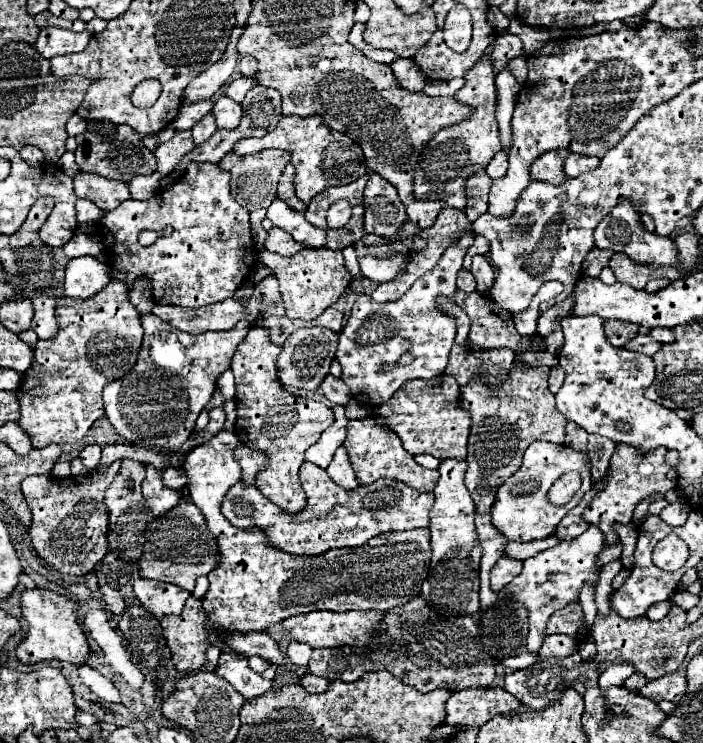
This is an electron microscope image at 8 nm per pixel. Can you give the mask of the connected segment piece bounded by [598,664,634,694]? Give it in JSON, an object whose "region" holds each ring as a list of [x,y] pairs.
{"region":[[[612,664],[608,670],[602,672],[602,676],[598,678],[598,688],[602,694],[608,692],[610,686],[622,686],[624,680],[632,674],[632,666],[628,664]]]}

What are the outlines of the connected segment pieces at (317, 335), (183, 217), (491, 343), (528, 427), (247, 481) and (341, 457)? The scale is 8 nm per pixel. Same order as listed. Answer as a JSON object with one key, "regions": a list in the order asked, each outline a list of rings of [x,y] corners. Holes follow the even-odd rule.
{"regions":[[[[310,326],[292,332],[282,346],[282,354],[278,356],[280,382],[288,388],[294,386],[294,388],[304,388],[308,392],[314,392],[330,370],[330,364],[336,354],[336,344],[338,344],[338,334],[322,326]]],[[[190,162],[182,178],[172,188],[160,190],[156,198],[144,202],[130,198],[116,210],[104,212],[100,232],[106,248],[116,254],[112,278],[126,282],[126,286],[132,286],[140,276],[150,278],[154,300],[160,304],[200,308],[232,298],[258,260],[248,214],[232,198],[226,170],[212,162]],[[168,224],[174,226],[170,236],[160,236],[152,246],[140,246],[138,234],[142,230],[164,230]]],[[[458,290],[454,302],[468,314],[470,318],[470,334],[468,342],[480,346],[482,350],[502,350],[508,348],[518,352],[520,334],[514,328],[512,314],[500,308],[492,298],[478,292]]],[[[512,366],[510,380],[498,388],[490,390],[482,384],[480,376],[472,378],[470,384],[460,388],[460,404],[466,406],[472,418],[470,438],[468,438],[468,472],[466,488],[476,504],[476,532],[482,544],[482,562],[480,562],[480,614],[488,612],[496,604],[496,592],[490,588],[490,570],[498,558],[504,556],[504,548],[510,542],[490,518],[492,504],[496,500],[498,486],[504,484],[522,464],[524,450],[536,442],[546,440],[554,444],[564,442],[564,416],[556,410],[554,394],[548,390],[548,366],[538,368],[520,368]]],[[[244,444],[236,446],[234,458],[236,458],[236,462],[238,462],[240,468],[242,468],[242,478],[240,478],[240,482],[242,482],[244,486],[252,486],[256,474],[258,474],[262,468],[266,468],[268,462],[270,462],[268,452],[250,450],[250,448],[246,448]]],[[[340,446],[340,448],[336,450],[334,460],[332,460],[330,466],[326,468],[326,472],[328,472],[328,476],[330,476],[332,480],[336,480],[336,484],[340,484],[340,486],[344,486],[344,488],[348,488],[348,490],[352,490],[352,488],[358,486],[354,468],[352,468],[352,464],[350,464],[350,458],[348,458],[344,446]]]]}

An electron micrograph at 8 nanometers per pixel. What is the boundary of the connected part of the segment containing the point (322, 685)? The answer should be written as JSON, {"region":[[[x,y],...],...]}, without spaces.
{"region":[[[306,672],[306,674],[304,674],[304,682],[302,682],[302,686],[304,686],[308,692],[312,692],[312,694],[324,694],[324,692],[328,690],[330,682],[328,682],[326,678],[318,678],[318,676]]]}

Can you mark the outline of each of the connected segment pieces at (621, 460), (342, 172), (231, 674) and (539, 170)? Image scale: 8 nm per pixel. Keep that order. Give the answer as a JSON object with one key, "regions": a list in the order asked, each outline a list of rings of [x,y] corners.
{"regions":[[[[616,444],[614,456],[610,460],[612,478],[608,478],[608,486],[604,486],[604,490],[596,494],[596,498],[592,498],[592,502],[584,510],[584,520],[588,520],[594,526],[600,526],[600,530],[604,532],[606,544],[612,544],[614,540],[618,540],[618,534],[614,532],[612,524],[614,522],[628,524],[632,520],[632,512],[636,504],[642,498],[650,496],[652,492],[672,490],[676,486],[676,472],[664,462],[666,452],[668,452],[666,448],[656,448],[652,452],[640,452],[638,448],[630,444]]],[[[282,116],[272,132],[268,132],[262,138],[243,138],[233,150],[239,156],[244,156],[271,148],[292,152],[292,164],[296,168],[296,194],[298,198],[302,198],[302,202],[312,200],[316,194],[324,192],[326,188],[356,182],[368,172],[360,146],[352,142],[348,136],[334,132],[330,126],[324,124],[320,116],[308,116],[308,118]]],[[[222,652],[218,658],[218,664],[214,666],[214,674],[230,682],[248,702],[264,696],[272,686],[272,682],[264,680],[258,672],[248,668],[248,662],[244,656],[232,658],[230,654]]],[[[552,150],[548,154],[542,154],[534,164],[532,164],[532,178],[544,180],[544,182],[566,182],[568,176],[564,172],[564,160],[570,156],[568,150]]]]}

